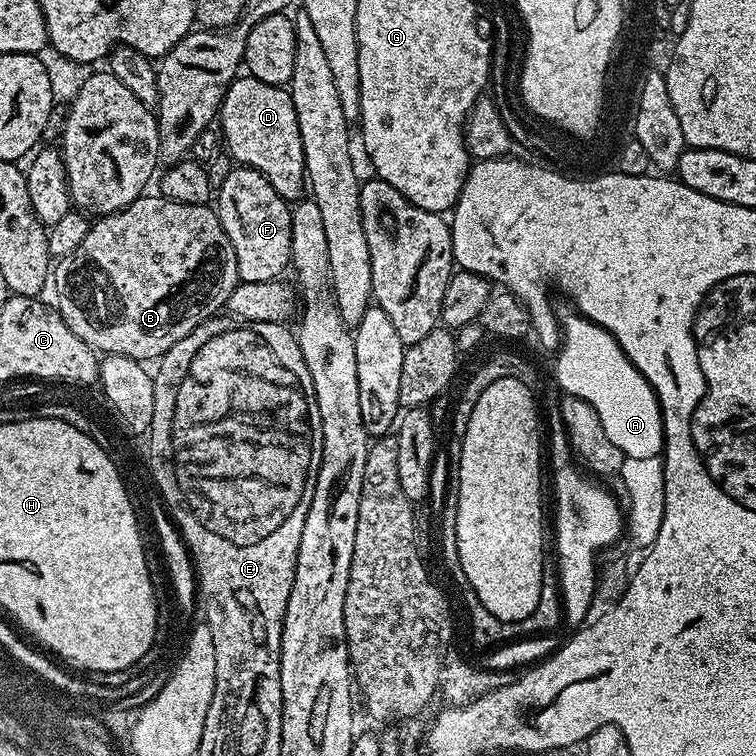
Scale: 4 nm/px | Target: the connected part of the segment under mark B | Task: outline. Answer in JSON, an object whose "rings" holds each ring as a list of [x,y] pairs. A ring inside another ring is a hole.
{"rings":[[[142,194],[122,210],[101,215],[97,219],[100,221],[89,227],[81,244],[55,261],[54,304],[66,326],[97,353],[156,362],[174,342],[182,342],[190,330],[213,319],[227,305],[241,281],[234,246],[215,207],[148,195]]]}

